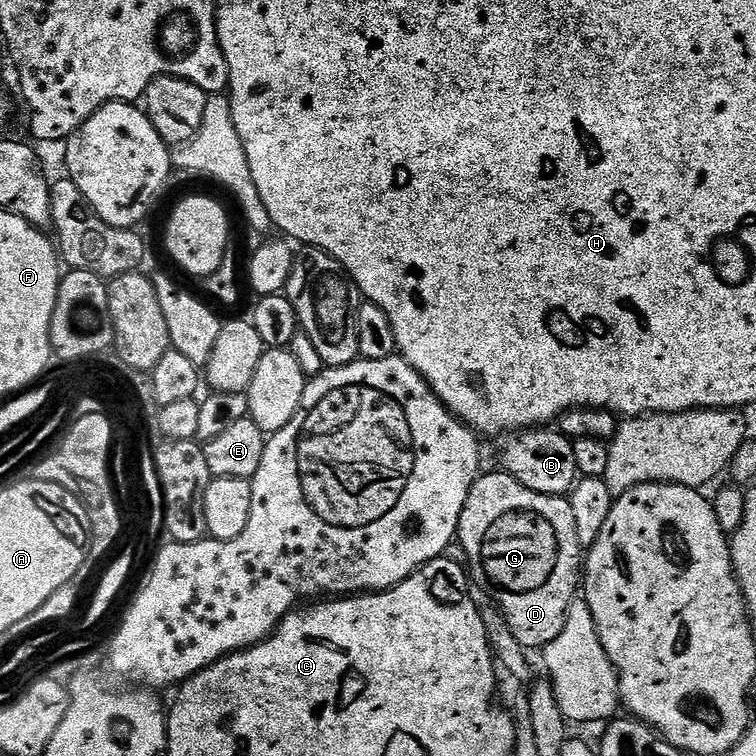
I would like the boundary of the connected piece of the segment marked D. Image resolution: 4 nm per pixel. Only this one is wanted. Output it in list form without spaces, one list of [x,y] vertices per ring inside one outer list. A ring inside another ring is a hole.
[[[503,470],[487,472],[485,471],[477,476],[474,486],[466,498],[466,506],[462,506],[458,548],[460,544],[461,550],[464,551],[465,557],[463,556],[463,559],[470,569],[471,583],[483,595],[488,596],[495,602],[510,626],[510,634],[514,634],[514,638],[518,638],[518,642],[525,650],[533,650],[532,648],[542,650],[550,642],[554,642],[554,638],[558,638],[558,634],[562,634],[566,614],[570,610],[572,601],[577,599],[578,585],[582,580],[582,549],[578,542],[578,530],[574,530],[574,510],[568,499],[563,496],[538,494],[534,490],[519,484],[513,476],[508,475]],[[516,508],[538,510],[540,514],[544,514],[552,522],[554,530],[560,536],[560,558],[558,558],[558,562],[562,562],[562,568],[558,568],[560,572],[552,572],[550,582],[546,586],[542,586],[542,590],[534,590],[534,592],[528,592],[524,596],[522,594],[498,596],[492,590],[486,590],[486,586],[482,586],[480,566],[478,566],[478,560],[476,560],[478,548],[480,548],[480,540],[482,540],[484,532],[494,522],[494,518],[498,518],[506,510],[516,510]]]

